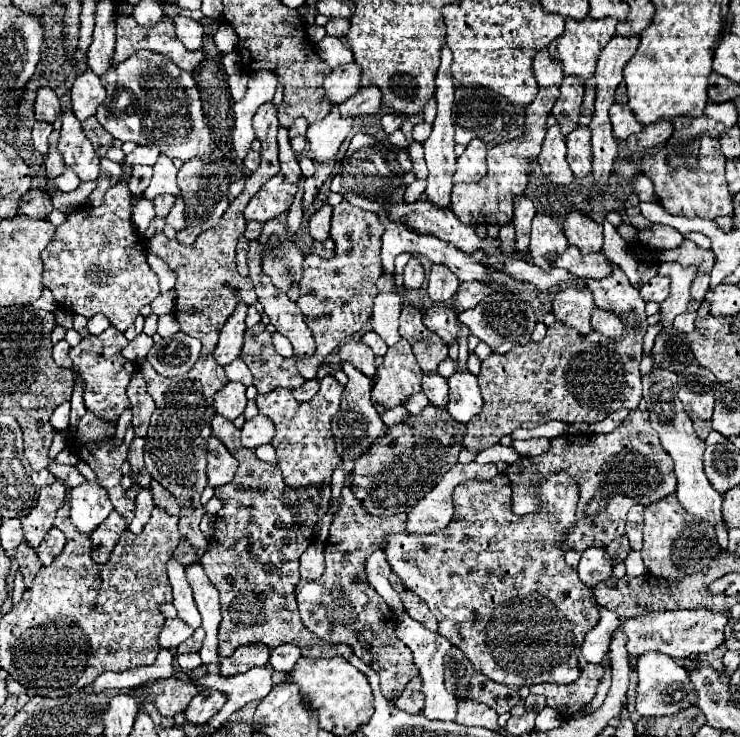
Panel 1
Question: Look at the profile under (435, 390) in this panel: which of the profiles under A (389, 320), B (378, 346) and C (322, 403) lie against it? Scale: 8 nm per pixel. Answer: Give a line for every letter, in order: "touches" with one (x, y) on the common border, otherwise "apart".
A: apart
B: apart
C: apart

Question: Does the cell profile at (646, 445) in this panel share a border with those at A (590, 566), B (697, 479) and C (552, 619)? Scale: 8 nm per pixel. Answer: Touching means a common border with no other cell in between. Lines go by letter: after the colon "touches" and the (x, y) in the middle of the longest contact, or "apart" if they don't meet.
A: touches (603, 553)
B: touches (663, 449)
C: touches (540, 500)

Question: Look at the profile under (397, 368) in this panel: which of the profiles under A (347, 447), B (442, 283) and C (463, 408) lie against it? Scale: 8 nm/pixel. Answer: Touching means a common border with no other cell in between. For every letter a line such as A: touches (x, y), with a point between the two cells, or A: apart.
A: touches (370, 393)
B: apart
C: apart

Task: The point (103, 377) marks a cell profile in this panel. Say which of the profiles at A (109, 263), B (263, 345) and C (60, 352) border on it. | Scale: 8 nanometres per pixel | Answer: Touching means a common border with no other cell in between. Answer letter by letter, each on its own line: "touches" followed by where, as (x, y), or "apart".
A: touches (117, 328)
B: apart
C: touches (70, 358)

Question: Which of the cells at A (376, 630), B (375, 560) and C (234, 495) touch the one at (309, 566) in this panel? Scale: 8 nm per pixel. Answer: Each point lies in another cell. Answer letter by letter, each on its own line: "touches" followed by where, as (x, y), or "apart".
A: touches (324, 567)
B: apart
C: touches (300, 557)

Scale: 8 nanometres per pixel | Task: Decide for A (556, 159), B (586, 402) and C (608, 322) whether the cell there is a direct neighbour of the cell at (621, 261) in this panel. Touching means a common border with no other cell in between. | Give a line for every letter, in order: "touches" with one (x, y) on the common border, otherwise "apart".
A: apart
B: touches (626, 276)
C: apart

